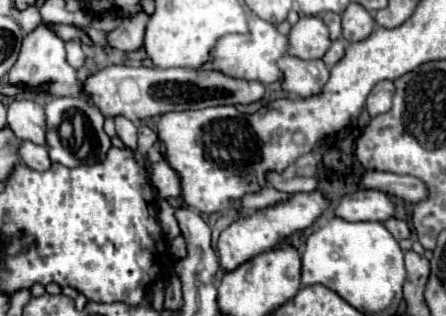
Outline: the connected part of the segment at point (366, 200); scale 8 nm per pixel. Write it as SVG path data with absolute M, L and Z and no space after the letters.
M360 190L356 194L346 194L334 208L334 214L348 222L384 222L396 214L396 204L380 190Z

